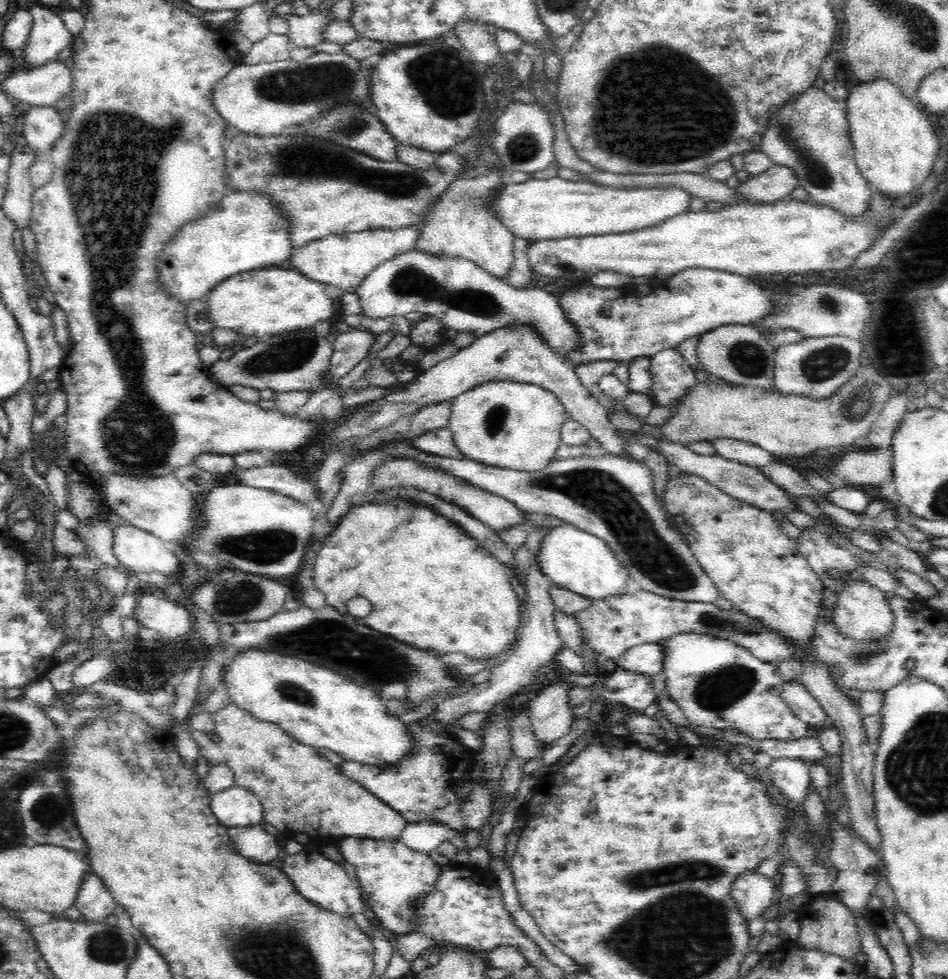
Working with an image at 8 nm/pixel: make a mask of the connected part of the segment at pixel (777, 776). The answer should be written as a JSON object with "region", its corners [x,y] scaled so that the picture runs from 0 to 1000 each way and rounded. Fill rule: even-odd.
{"region":[[[816,774],[810,784],[812,796],[833,822],[844,826],[855,802],[852,778],[842,774]]]}

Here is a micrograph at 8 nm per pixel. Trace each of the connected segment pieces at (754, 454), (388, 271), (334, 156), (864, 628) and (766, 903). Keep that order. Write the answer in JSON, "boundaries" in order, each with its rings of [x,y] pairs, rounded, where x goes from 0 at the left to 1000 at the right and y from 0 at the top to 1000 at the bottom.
{"boundaries":[[[[759,447],[750,450],[750,454],[755,465],[772,472],[797,477],[799,479],[818,472],[816,465],[792,451],[785,451],[775,447]]],[[[434,256],[421,259],[411,266],[406,266],[392,276],[374,297],[379,301],[382,319],[390,325],[407,325],[408,323],[427,323],[430,319],[443,319],[450,323],[460,323],[472,336],[498,339],[502,346],[538,332],[561,332],[578,350],[578,354],[596,364],[611,352],[611,341],[601,326],[596,323],[590,306],[584,300],[566,293],[545,296],[536,291],[531,285],[519,282],[515,277],[506,274],[502,269],[489,264],[460,263],[447,256]]],[[[302,132],[297,137],[291,139],[270,139],[259,136],[251,136],[249,141],[246,141],[238,151],[238,174],[243,174],[243,180],[241,182],[241,191],[244,194],[257,194],[257,195],[270,195],[270,197],[276,197],[283,199],[285,203],[289,203],[289,207],[295,209],[295,213],[300,218],[304,218],[304,224],[306,224],[306,244],[308,244],[308,253],[314,253],[329,247],[333,244],[346,241],[347,239],[363,239],[370,237],[382,237],[382,235],[420,235],[420,233],[432,233],[437,229],[441,229],[443,225],[448,221],[450,210],[454,207],[458,207],[469,194],[492,174],[495,173],[495,165],[492,161],[484,159],[482,156],[475,154],[466,155],[464,161],[459,164],[461,173],[441,173],[439,171],[430,170],[422,164],[401,164],[390,159],[378,157],[378,155],[369,155],[367,151],[363,151],[361,155],[354,155],[354,147],[350,145],[338,145],[335,141],[327,141],[325,139],[313,139],[313,136],[306,136],[306,132]]],[[[897,589],[893,598],[885,605],[882,620],[879,622],[883,644],[889,650],[901,652],[904,656],[935,652],[943,641],[943,630],[936,610],[936,607],[929,605],[916,593],[907,593]]],[[[787,890],[772,902],[771,917],[787,941],[810,934],[820,914],[820,903],[799,890]]]]}

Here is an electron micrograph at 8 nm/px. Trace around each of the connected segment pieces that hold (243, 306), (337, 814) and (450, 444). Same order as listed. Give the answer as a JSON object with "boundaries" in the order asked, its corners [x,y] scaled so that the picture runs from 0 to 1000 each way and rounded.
{"boundaries":[[[[268,276],[268,278],[257,278],[257,280],[248,280],[243,284],[226,292],[227,294],[219,298],[215,303],[219,312],[219,322],[224,325],[226,335],[245,336],[255,344],[270,343],[274,346],[286,343],[296,342],[312,336],[331,334],[338,328],[345,328],[350,325],[357,317],[357,306],[348,304],[344,300],[344,291],[322,283],[314,277],[293,276]]],[[[247,718],[236,721],[225,732],[227,743],[224,750],[199,743],[199,732],[194,735],[192,743],[203,749],[203,753],[209,759],[210,770],[222,779],[222,784],[230,781],[243,783],[247,788],[248,802],[264,806],[274,816],[277,823],[277,839],[291,845],[294,854],[302,857],[348,854],[354,858],[380,855],[414,859],[423,856],[430,839],[378,798],[362,793],[357,781],[338,771],[333,763],[314,758],[293,741],[272,735]]],[[[473,436],[451,439],[449,443],[439,445],[439,447],[435,447],[431,451],[441,460],[457,464],[458,466],[491,468],[489,463],[481,456],[477,440]]]]}

